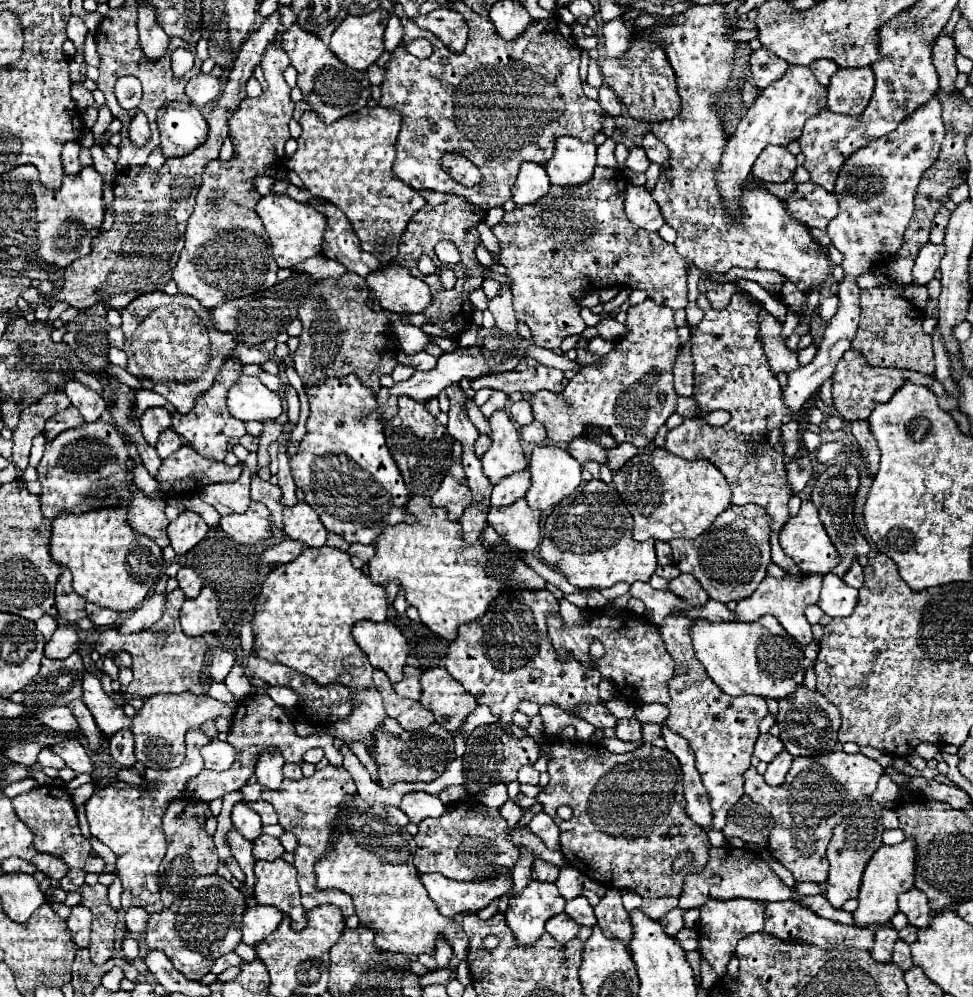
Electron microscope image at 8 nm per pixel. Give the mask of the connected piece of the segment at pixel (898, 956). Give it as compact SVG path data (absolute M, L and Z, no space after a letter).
M899 940L895 944L895 952L893 952L893 964L897 964L903 972L907 972L911 968L911 958L909 958L909 944L905 944L903 940Z

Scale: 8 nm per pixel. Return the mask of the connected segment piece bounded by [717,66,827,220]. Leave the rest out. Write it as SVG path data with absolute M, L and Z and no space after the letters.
M789 66L783 78L767 86L757 96L757 100L749 106L749 110L737 124L735 132L729 136L721 156L721 164L717 168L717 190L729 216L733 216L735 220L741 218L741 186L749 178L751 166L761 150L769 144L787 146L789 142L799 140L807 118L813 118L823 110L827 110L827 90L817 82L809 66Z

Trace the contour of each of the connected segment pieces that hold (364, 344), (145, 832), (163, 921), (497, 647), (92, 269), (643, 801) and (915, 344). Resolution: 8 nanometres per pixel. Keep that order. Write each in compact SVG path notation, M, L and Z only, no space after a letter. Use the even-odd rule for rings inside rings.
M351 271L341 278L319 280L311 286L307 298L297 310L303 332L299 336L299 348L293 354L293 368L301 376L303 384L317 384L327 378L343 378L355 374L367 388L379 392L379 378L391 374L397 364L397 342L381 332L389 330L389 312L373 312L367 306L368 299L366 280Z
M191 730L187 734L187 756L179 768L171 768L161 772L161 780L149 788L135 788L125 782L117 782L113 786L95 790L95 794L85 802L87 822L91 834L111 848L117 856L117 876L123 882L123 908L129 906L147 906L159 900L159 886L157 886L157 868L165 856L165 836L161 828L161 818L179 794L181 786L193 776L203 770L203 758L199 750L209 742L209 738L201 730Z
M199 876L189 894L177 898L169 908L151 914L147 932L143 934L147 950L161 950L173 962L175 970L189 980L201 980L213 960L233 952L241 942L241 914L245 912L245 896L221 876Z
M547 588L543 590L519 590L515 594L499 594L489 610L471 624L463 624L457 630L457 638L449 644L445 656L447 672L463 684L467 692L475 696L479 704L491 708L493 714L501 716L503 728L509 732L513 712L519 702L529 700L535 704L555 704L565 712L571 712L573 706L579 704L599 704L597 686L601 682L601 674L597 670L589 670L585 666L577 666L577 662L557 662L557 652L553 650L547 638L547 616L549 612L559 612L559 602Z
M279 14L267 16L261 28L251 32L245 46L241 46L223 94L219 96L215 108L209 112L209 138L203 146L187 156L167 158L159 170L151 170L149 166L133 166L117 174L113 182L115 200L109 204L111 212L115 214L115 222L111 230L93 238L91 254L79 258L73 262L73 266L69 266L65 272L63 288L55 294L57 302L67 302L73 308L89 308L101 302L107 308L123 310L137 296L153 290L163 290L169 284L171 270L183 250L185 226L195 206L203 168L209 160L215 160L219 156L219 148L229 136L229 114L237 110L239 104L247 98L245 82L253 76L253 68L261 62L261 56L269 42L273 42L279 26Z
M531 716L529 726L523 728L527 736L531 736L539 746L541 754L549 756L547 772L551 776L549 784L539 792L537 800L543 806L543 812L553 818L553 822L561 828L561 852L567 862L589 876L591 880L619 890L631 890L643 898L641 912L651 918L659 920L669 910L673 910L679 902L679 894L683 890L685 876L699 874L709 862L709 840L707 832L693 824L685 812L685 798L683 798L683 778L679 762L669 750L643 744L635 752L627 754L611 754L607 748L593 740L565 740L565 738L551 738L545 734L541 716ZM559 806L569 806L573 816L569 820L561 820L557 816ZM679 826L679 834L671 836L669 828ZM681 852L691 854L691 864L679 872L673 872L673 862Z
M889 286L861 290L859 300L861 300L861 320L857 336L853 340L853 348L861 350L871 366L907 368L917 370L925 376L935 376L933 340L921 328L923 312L913 308L909 300L901 298L901 294Z

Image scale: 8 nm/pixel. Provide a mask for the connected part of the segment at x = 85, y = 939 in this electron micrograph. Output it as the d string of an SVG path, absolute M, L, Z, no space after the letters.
M73 906L73 912L67 920L67 928L71 932L71 940L77 948L89 946L89 922L91 922L91 910L85 906Z

